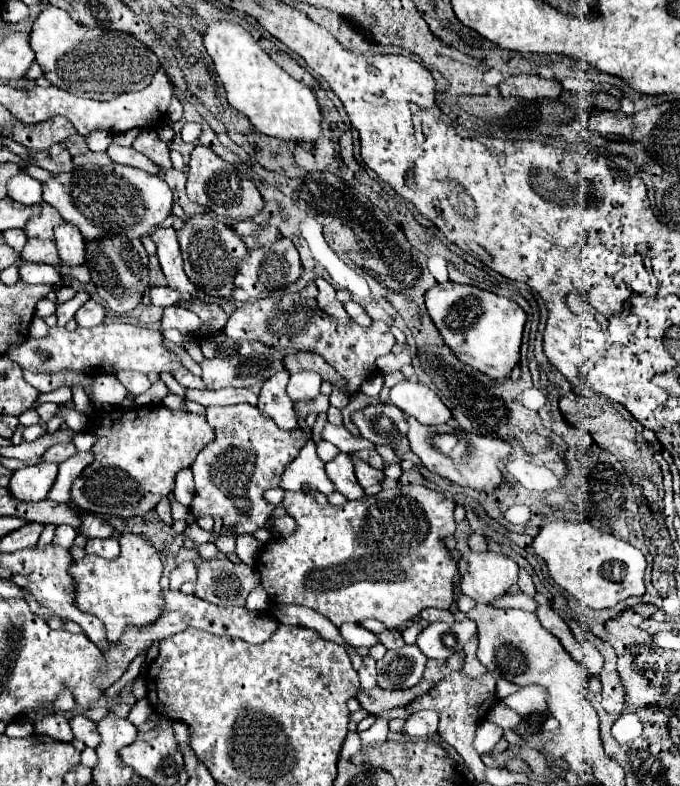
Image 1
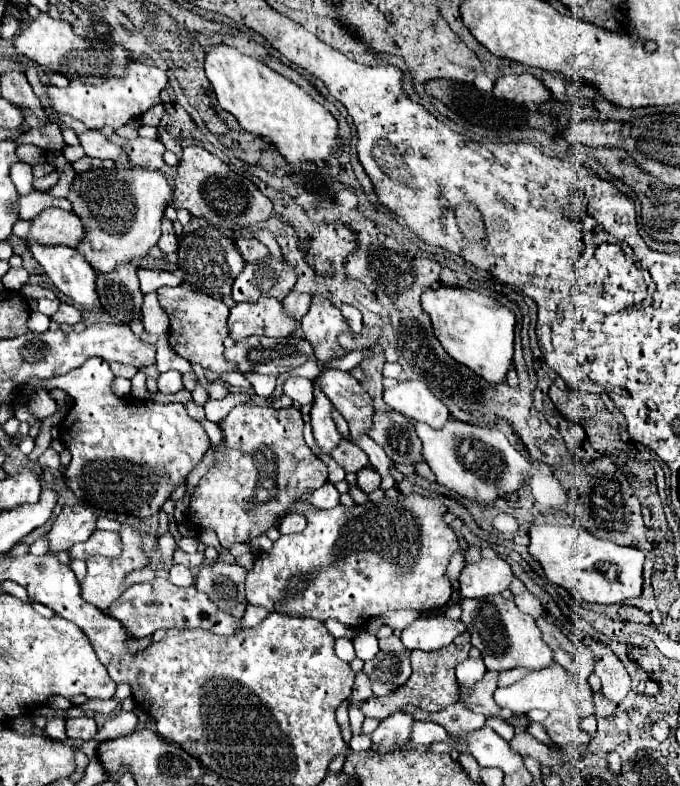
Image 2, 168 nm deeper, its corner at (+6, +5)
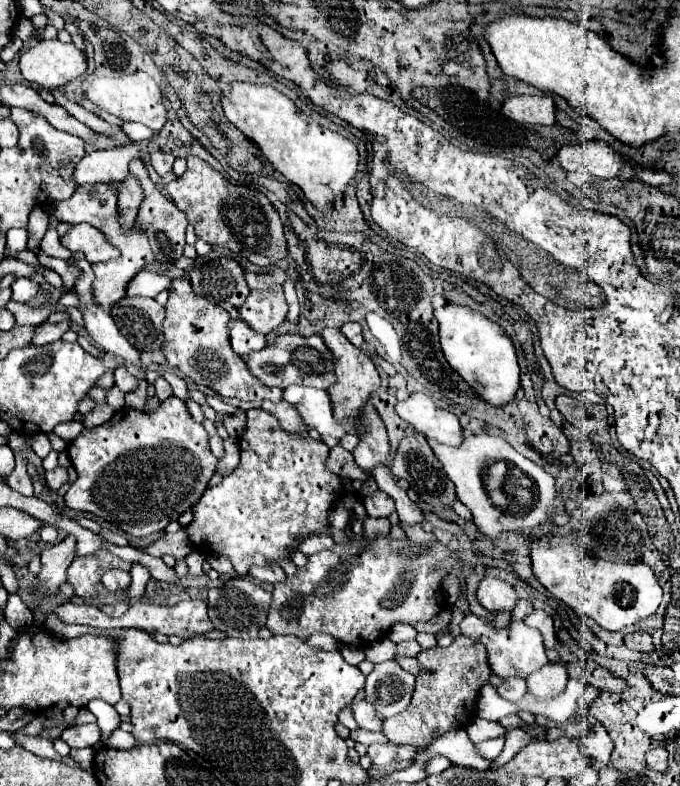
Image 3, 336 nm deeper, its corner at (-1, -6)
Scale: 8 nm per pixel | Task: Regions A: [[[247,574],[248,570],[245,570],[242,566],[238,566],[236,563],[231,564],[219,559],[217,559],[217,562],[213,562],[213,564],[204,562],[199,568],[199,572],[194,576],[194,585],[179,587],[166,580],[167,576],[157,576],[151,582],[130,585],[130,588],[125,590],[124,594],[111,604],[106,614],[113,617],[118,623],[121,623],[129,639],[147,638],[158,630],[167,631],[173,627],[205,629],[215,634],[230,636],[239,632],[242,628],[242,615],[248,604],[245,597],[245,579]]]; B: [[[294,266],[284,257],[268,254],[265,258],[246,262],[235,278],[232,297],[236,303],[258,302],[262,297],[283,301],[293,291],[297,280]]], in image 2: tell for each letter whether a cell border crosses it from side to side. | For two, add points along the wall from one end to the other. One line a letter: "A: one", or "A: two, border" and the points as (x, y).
A: two, border (194, 585), (219, 607), (235, 616), (241, 617)
B: one

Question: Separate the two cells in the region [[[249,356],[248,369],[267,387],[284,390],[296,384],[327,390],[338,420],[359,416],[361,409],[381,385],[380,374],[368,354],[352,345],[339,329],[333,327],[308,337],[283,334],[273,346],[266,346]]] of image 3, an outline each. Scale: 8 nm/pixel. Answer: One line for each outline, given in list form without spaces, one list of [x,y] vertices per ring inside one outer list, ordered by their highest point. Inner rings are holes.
[[[333,327],[325,328],[320,336],[324,338],[324,343],[329,347],[330,352],[335,356],[335,372],[337,381],[330,388],[327,388],[328,394],[332,400],[333,412],[338,420],[359,416],[361,409],[369,402],[372,394],[375,394],[381,385],[381,377],[378,374],[377,367],[370,359],[367,353],[361,348],[352,345],[339,329]]]
[[[283,334],[273,346],[249,354],[247,367],[267,387],[286,389],[292,385],[306,385],[315,389],[330,388],[337,381],[335,356],[320,334],[304,337],[299,334]]]

